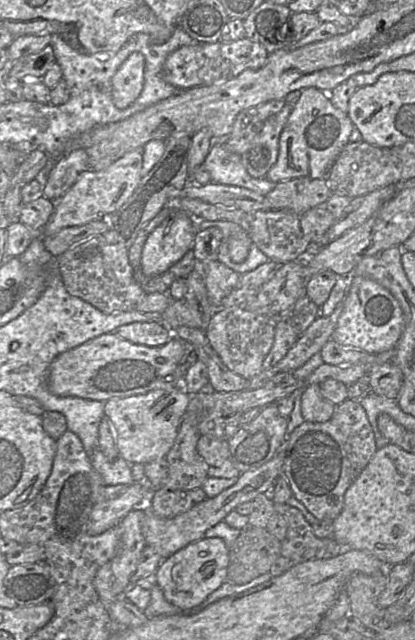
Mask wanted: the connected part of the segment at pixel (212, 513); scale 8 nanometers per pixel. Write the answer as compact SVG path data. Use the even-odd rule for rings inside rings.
M285 442L268 462L255 470L241 473L233 486L223 490L215 497L206 497L188 511L174 518L160 518L150 509L145 509L142 519L142 533L146 545L151 546L163 559L166 559L189 543L204 538L204 533L222 521L235 507L244 502L253 501L259 494L269 494L275 480L283 474L284 459Z

